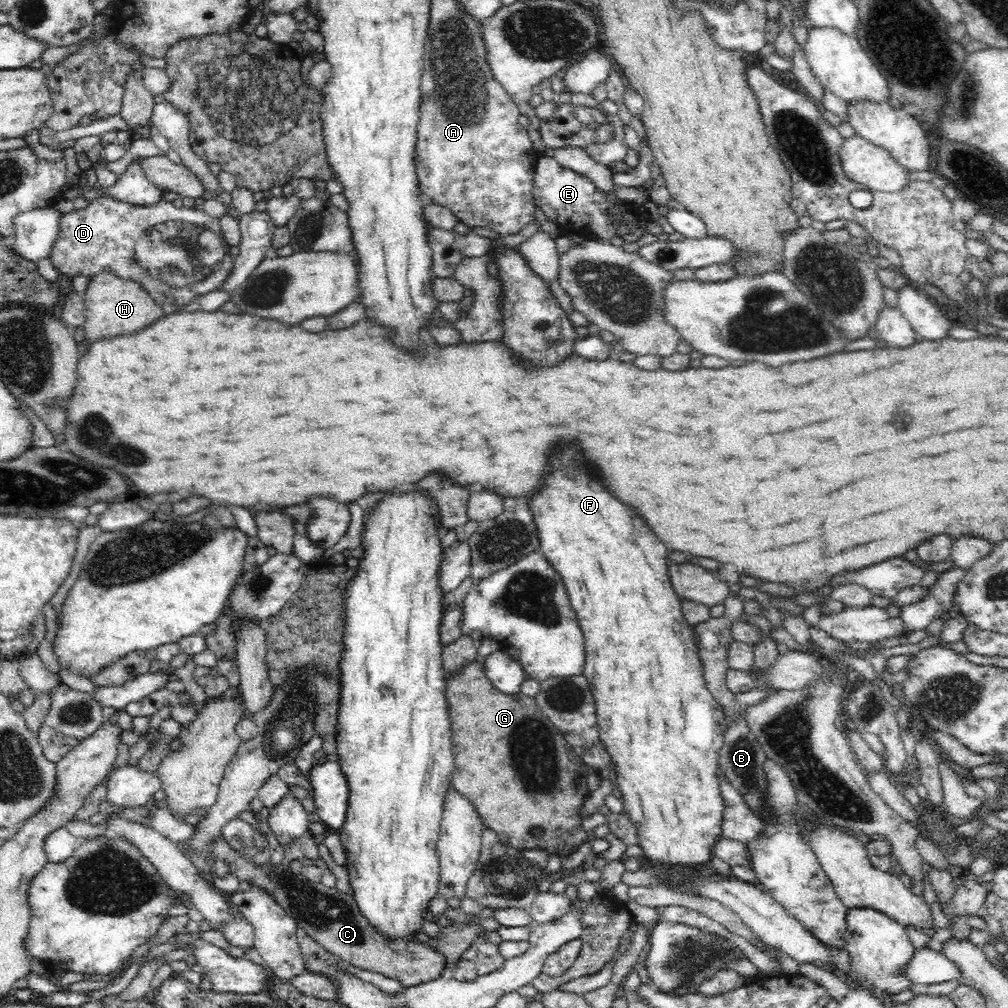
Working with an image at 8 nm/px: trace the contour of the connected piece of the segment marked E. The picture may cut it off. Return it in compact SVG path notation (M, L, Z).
M543 153L537 157L534 167L533 196L537 208L544 212L547 220L555 222L564 233L576 233L588 240L594 236L601 238L602 241L614 238L618 227L612 224L610 216L617 217L617 210L622 205L626 209L638 209L638 206L630 206L619 201L615 185L612 185L611 191L607 194L585 176L576 173L570 167L562 167L558 159Z

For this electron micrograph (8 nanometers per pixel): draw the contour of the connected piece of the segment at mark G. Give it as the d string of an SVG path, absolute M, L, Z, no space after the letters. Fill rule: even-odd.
M478 656L447 680L445 693L456 758L456 766L450 776L451 787L474 804L484 825L498 833L502 843L522 851L542 849L550 855L556 853L567 857L588 841L587 832L582 828L580 809L591 793L586 786L591 770L574 753L559 729L552 726L550 719L544 720L535 697L521 692L507 695L496 689L486 675L483 660ZM536 827L543 828L541 837L530 833Z

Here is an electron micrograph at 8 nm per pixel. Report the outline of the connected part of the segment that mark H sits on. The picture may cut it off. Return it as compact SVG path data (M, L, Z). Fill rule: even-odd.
M102 271L87 281L86 292L83 294L85 302L83 328L85 338L90 342L106 336L122 336L122 334L138 332L164 316L162 307L158 306L150 293L134 280L122 279L110 271Z

